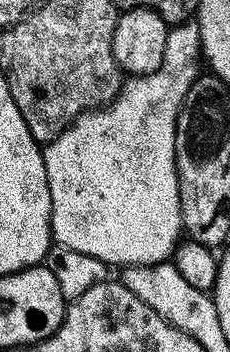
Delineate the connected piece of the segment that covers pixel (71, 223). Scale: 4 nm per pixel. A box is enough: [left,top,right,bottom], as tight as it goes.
[43,21,202,268]

